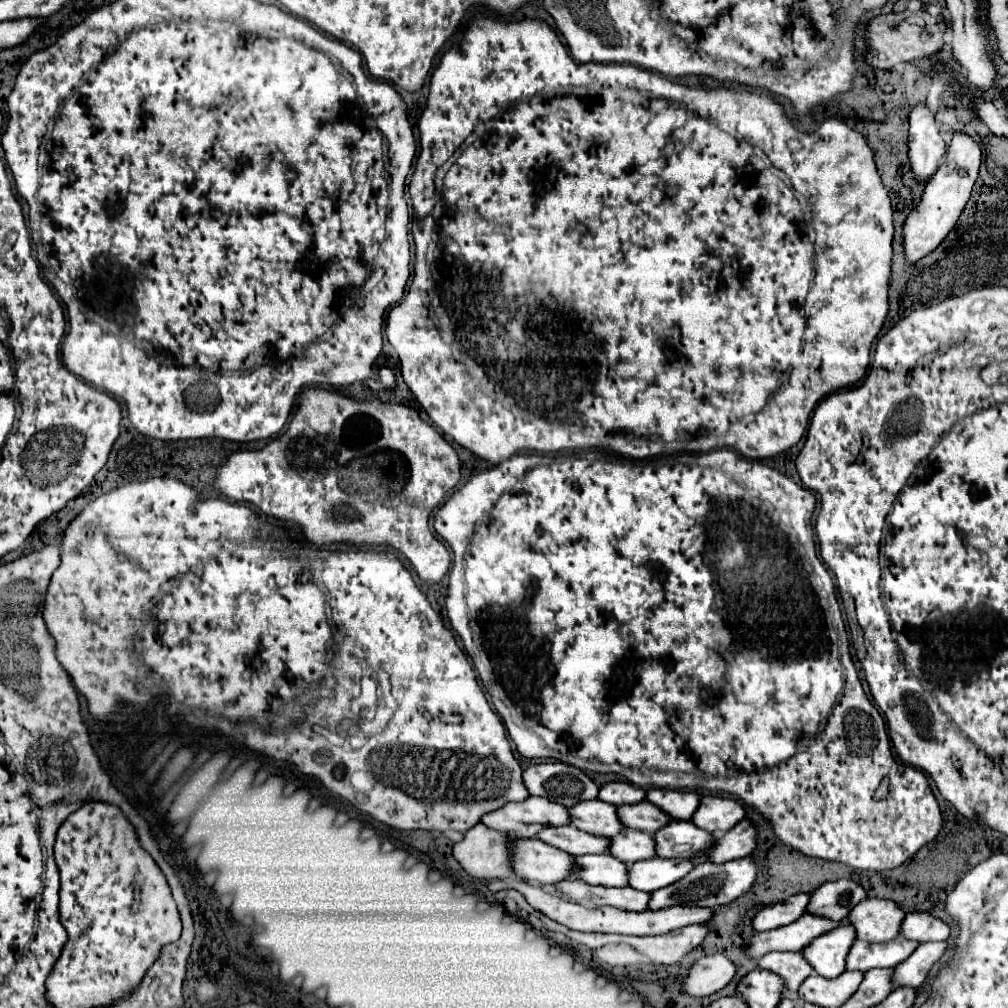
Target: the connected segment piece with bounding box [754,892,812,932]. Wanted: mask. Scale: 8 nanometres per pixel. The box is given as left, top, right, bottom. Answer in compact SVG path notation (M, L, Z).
M810 892L794 894L780 904L772 904L772 906L762 908L758 912L758 916L754 918L754 930L766 932L766 930L774 930L778 926L786 926L786 924L798 920L806 912L806 904L810 902L810 896L812 896Z

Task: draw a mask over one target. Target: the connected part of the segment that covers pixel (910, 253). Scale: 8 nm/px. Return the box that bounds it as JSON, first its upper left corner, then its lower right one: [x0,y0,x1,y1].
[904,132,980,264]

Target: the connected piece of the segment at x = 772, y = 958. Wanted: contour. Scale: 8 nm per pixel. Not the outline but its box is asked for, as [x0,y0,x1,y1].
[758,952,814,992]

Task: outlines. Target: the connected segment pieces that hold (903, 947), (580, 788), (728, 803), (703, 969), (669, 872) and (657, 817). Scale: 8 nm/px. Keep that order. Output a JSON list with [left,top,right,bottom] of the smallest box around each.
[[846,936,918,972],[524,762,600,808],[692,796,746,834],[684,954,736,996],[628,858,694,892],[618,802,670,834]]

